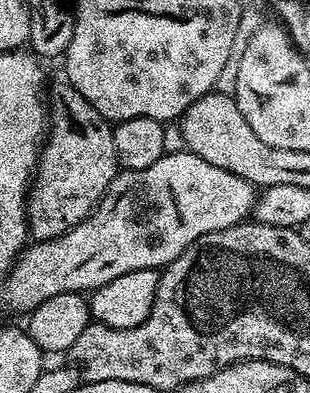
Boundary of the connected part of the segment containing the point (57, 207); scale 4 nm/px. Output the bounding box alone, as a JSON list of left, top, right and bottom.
[28,86,120,241]

